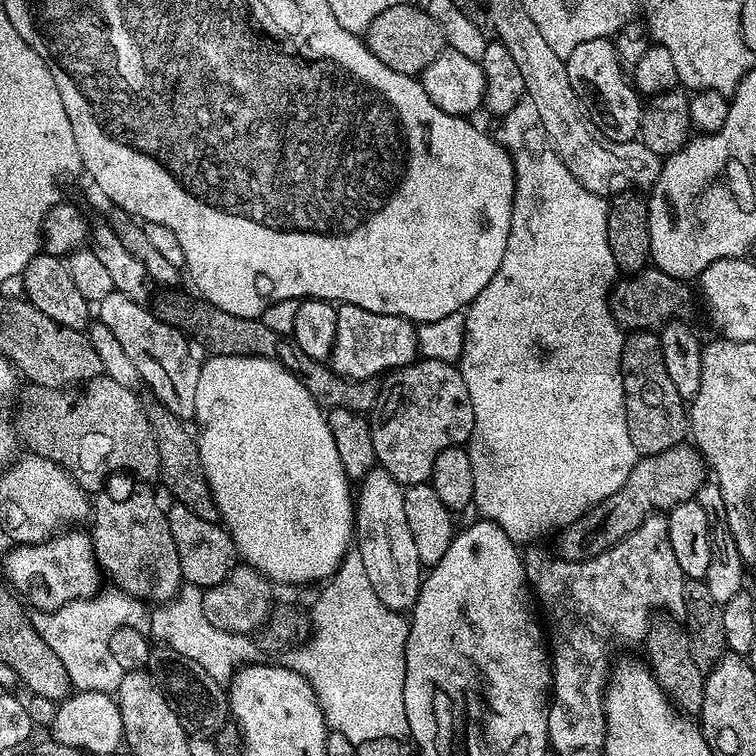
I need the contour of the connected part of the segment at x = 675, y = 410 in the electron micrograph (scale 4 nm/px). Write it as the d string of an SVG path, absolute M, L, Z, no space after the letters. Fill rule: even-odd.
M655 331L632 332L625 339L622 374L628 429L637 453L654 456L685 443L690 432L690 416L682 394L678 394L674 378L670 378L670 370L666 368L666 358L662 354L662 342Z

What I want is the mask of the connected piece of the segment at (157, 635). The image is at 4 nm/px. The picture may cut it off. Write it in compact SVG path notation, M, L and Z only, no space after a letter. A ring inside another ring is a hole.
M185 583L174 602L157 607L153 612L156 613L153 616L151 613L150 616L151 639L174 649L177 656L185 656L198 662L198 666L202 666L202 670L206 670L206 674L210 674L210 678L214 678L221 686L231 681L234 670L257 659L257 645L253 641L252 645L248 636L238 636L233 632L218 630L218 626L214 626L210 618L206 618L202 590L198 586Z

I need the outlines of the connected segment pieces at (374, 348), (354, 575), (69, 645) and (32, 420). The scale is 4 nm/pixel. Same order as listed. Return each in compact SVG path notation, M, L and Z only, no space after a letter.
M340 304L336 313L338 334L334 340L330 367L340 376L349 380L370 380L389 370L404 368L417 359L418 328L413 321L390 314L374 314L353 304Z
M350 550L344 555L344 561L336 567L336 575L321 588L324 589L316 605L310 608L310 639L287 653L287 667L310 681L316 701L324 711L324 721L331 731L346 734L346 738L355 745L374 738L403 741L408 736L404 691L409 621L401 613L388 609L378 594L374 594L355 551Z
M119 590L101 591L83 600L71 600L53 612L40 612L35 617L36 633L43 638L46 646L58 654L58 662L66 666L73 689L82 692L119 693L124 677L124 668L110 650L112 635L120 628L134 628L145 623L145 605L141 601L125 596Z
M105 374L97 375L95 379L88 381L84 389L86 390L81 394L81 396L71 396L71 391L57 390L55 388L37 387L35 389L34 392L36 393L33 394L32 400L34 403L36 403L36 405L29 410L28 417L26 417L24 420L24 436L22 432L23 443L24 440L26 443L28 443L27 451L37 456L41 456L44 459L49 459L50 462L54 462L60 468L64 468L65 471L71 473L73 479L76 480L76 483L79 484L88 494L99 493L101 489L103 489L100 487L102 487L103 484L115 474L115 472L124 472L127 470L127 468L129 468L129 470L132 471L133 474L136 475L140 480L152 480L155 478L155 476L157 479L157 477L161 475L160 455L158 454L158 442L156 441L156 435L152 429L152 423L148 417L148 410L145 401L140 401L138 398L140 396L137 395L135 391L118 385Z

